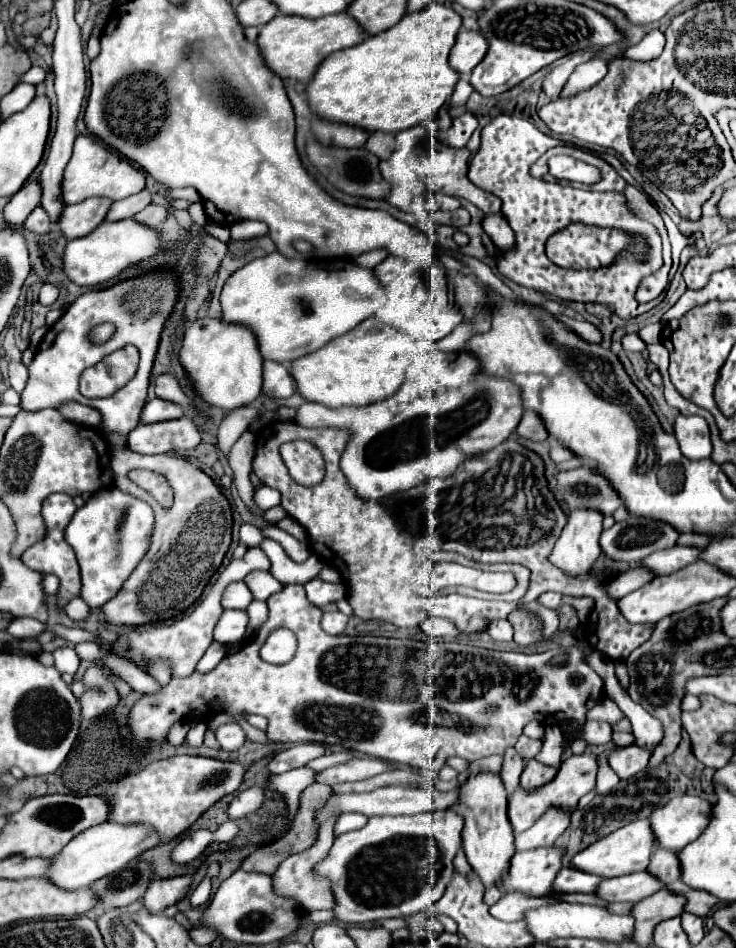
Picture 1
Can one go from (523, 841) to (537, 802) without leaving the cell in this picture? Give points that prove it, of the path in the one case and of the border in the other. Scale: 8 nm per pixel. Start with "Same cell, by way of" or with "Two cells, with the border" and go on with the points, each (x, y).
Two cells, with the border (514, 834), (519, 834), (523, 831), (526, 831), (527, 829), (530, 829), (549, 809), (563, 808), (564, 810), (570, 812)

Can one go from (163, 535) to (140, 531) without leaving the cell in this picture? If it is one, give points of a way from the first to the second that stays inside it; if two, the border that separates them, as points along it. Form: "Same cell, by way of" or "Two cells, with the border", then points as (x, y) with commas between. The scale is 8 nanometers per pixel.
Two cells, with the border (135, 571), (149, 550), (154, 531), (155, 516), (150, 503), (128, 494)

